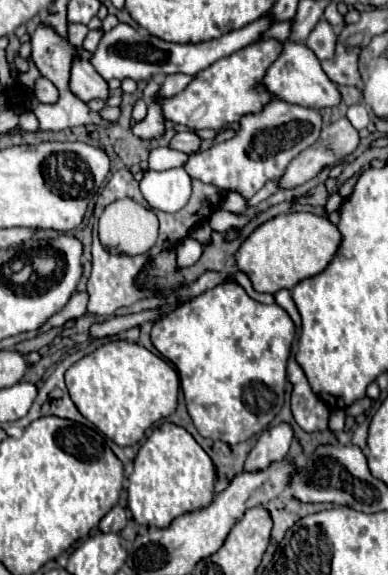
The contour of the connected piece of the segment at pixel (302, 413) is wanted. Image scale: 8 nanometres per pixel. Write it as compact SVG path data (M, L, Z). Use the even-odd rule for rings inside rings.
M294 354L289 358L287 375L289 375L289 381L293 383L291 409L293 409L293 417L295 417L297 425L303 431L323 431L323 429L327 429L329 409L323 401L319 401L313 395L301 367L295 363Z

